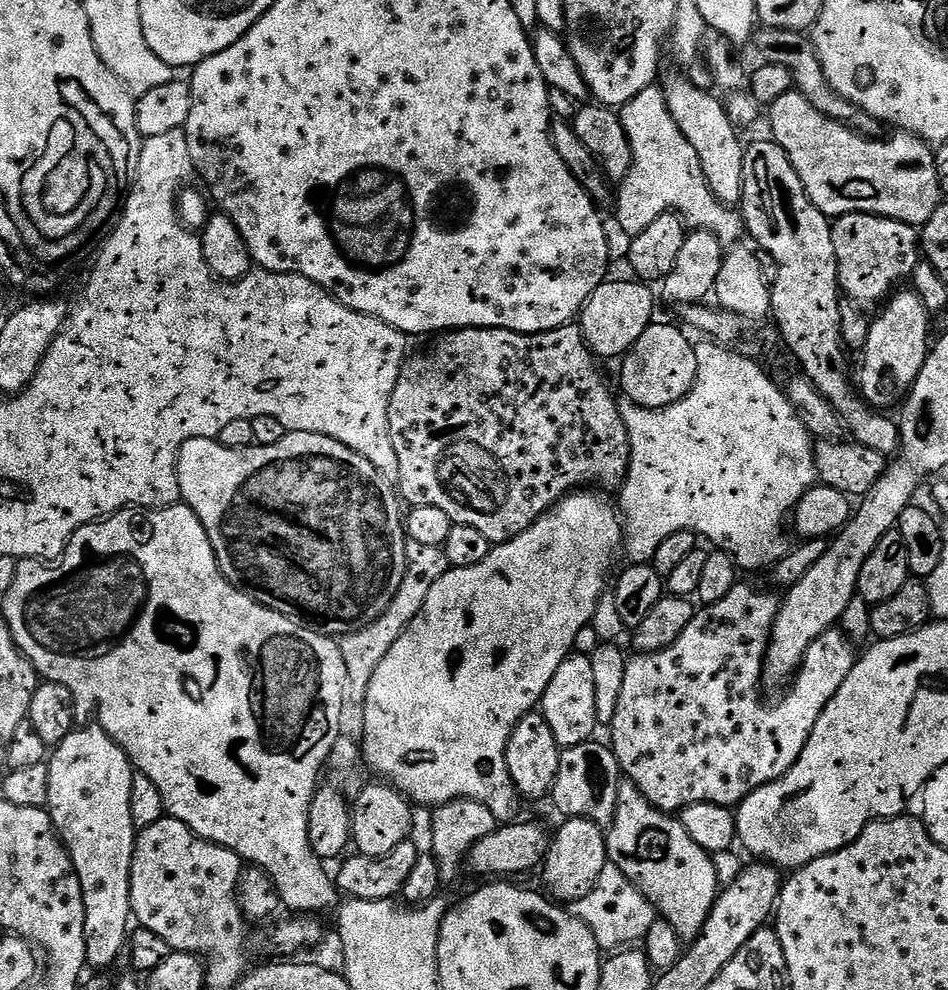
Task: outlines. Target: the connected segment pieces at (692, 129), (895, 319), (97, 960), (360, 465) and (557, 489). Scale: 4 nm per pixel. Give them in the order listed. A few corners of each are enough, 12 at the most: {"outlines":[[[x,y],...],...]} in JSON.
{"outlines":[[[672,70],[668,113],[710,190],[744,194],[745,141],[725,101]],[[915,290],[879,309],[858,391],[888,410],[930,351],[930,314]],[[98,726],[51,749],[87,967],[130,944],[133,766]],[[329,436],[188,440],[222,574],[333,638],[406,574],[393,485]],[[575,323],[457,328],[390,398],[398,496],[495,546],[627,480]]]}

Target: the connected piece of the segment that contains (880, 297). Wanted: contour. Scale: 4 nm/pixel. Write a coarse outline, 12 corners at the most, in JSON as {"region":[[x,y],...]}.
{"region":[[852,212],[832,224],[841,293],[883,305],[922,260],[920,232]]}

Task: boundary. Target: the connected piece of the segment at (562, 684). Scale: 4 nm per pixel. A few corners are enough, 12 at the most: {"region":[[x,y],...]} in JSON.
{"region":[[592,656],[558,666],[539,715],[561,749],[597,735]]}

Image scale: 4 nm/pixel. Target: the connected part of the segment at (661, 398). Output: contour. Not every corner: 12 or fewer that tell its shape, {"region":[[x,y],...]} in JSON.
{"region":[[654,322],[623,357],[623,395],[669,408],[696,384],[698,358]]}

